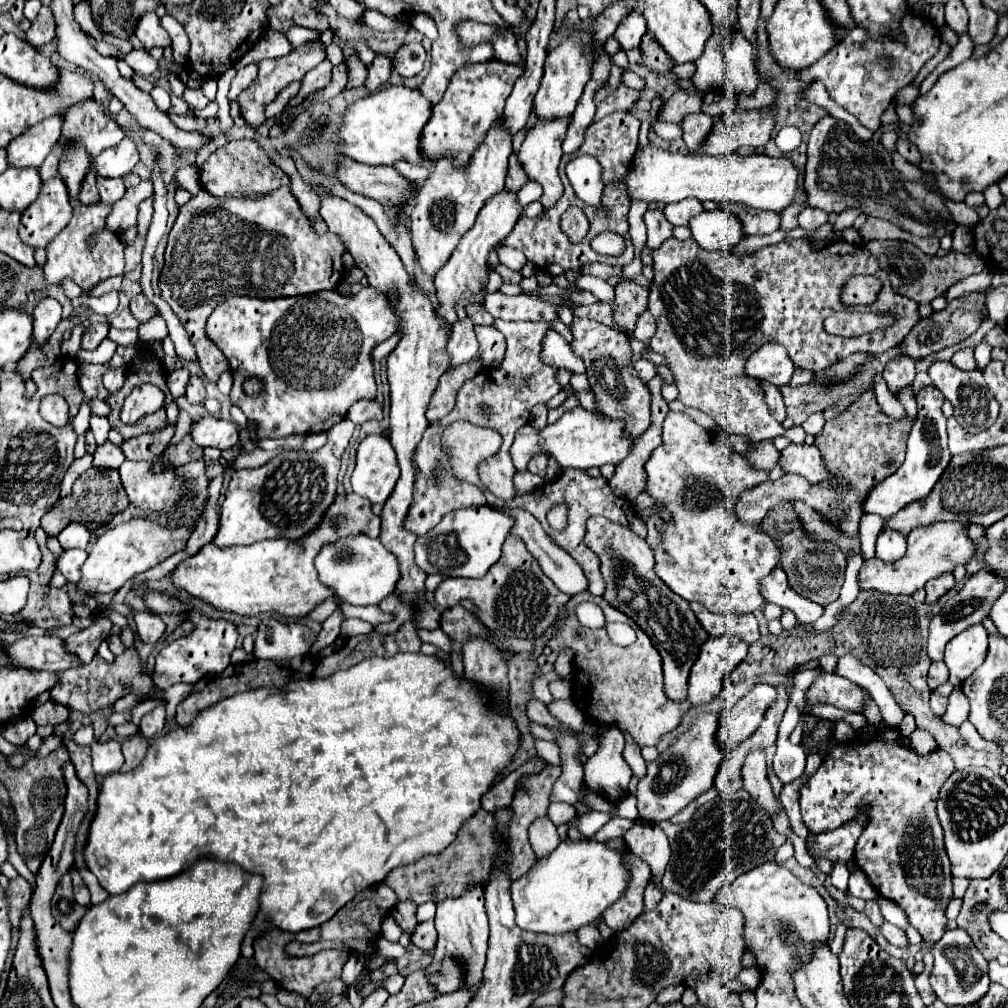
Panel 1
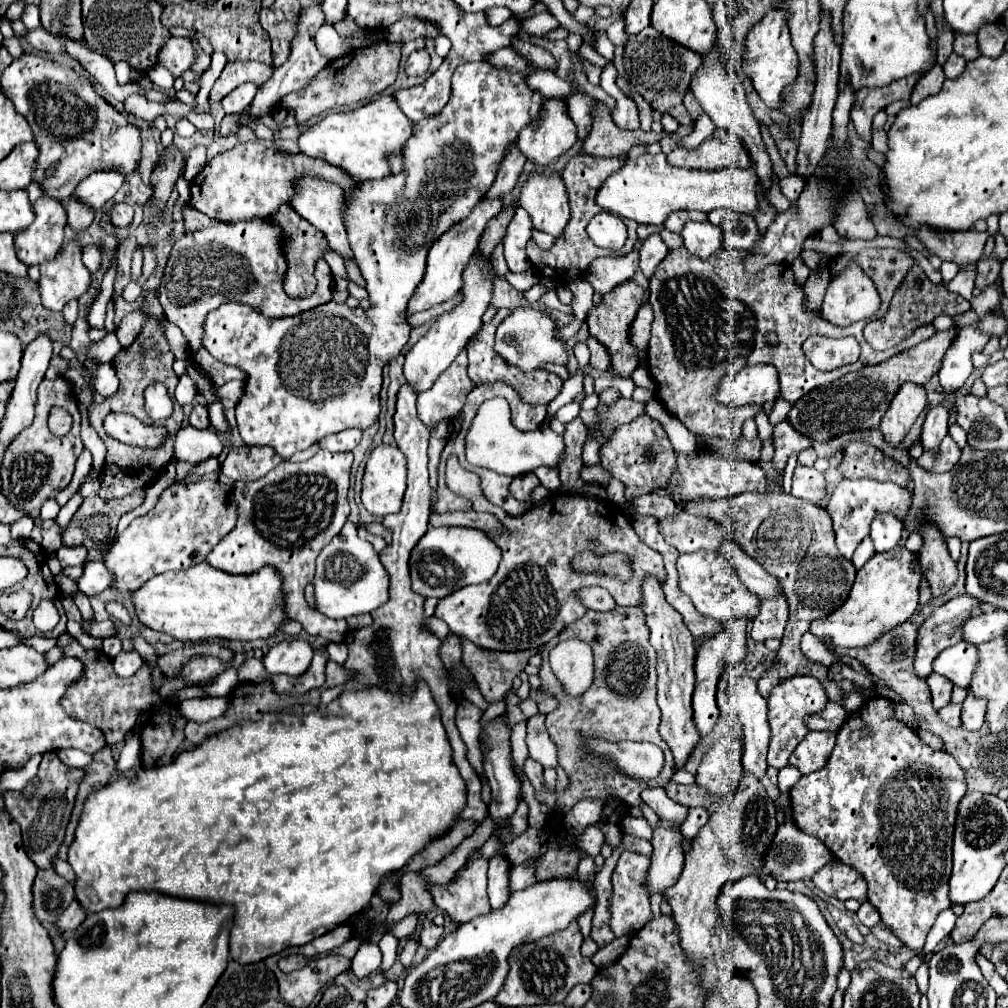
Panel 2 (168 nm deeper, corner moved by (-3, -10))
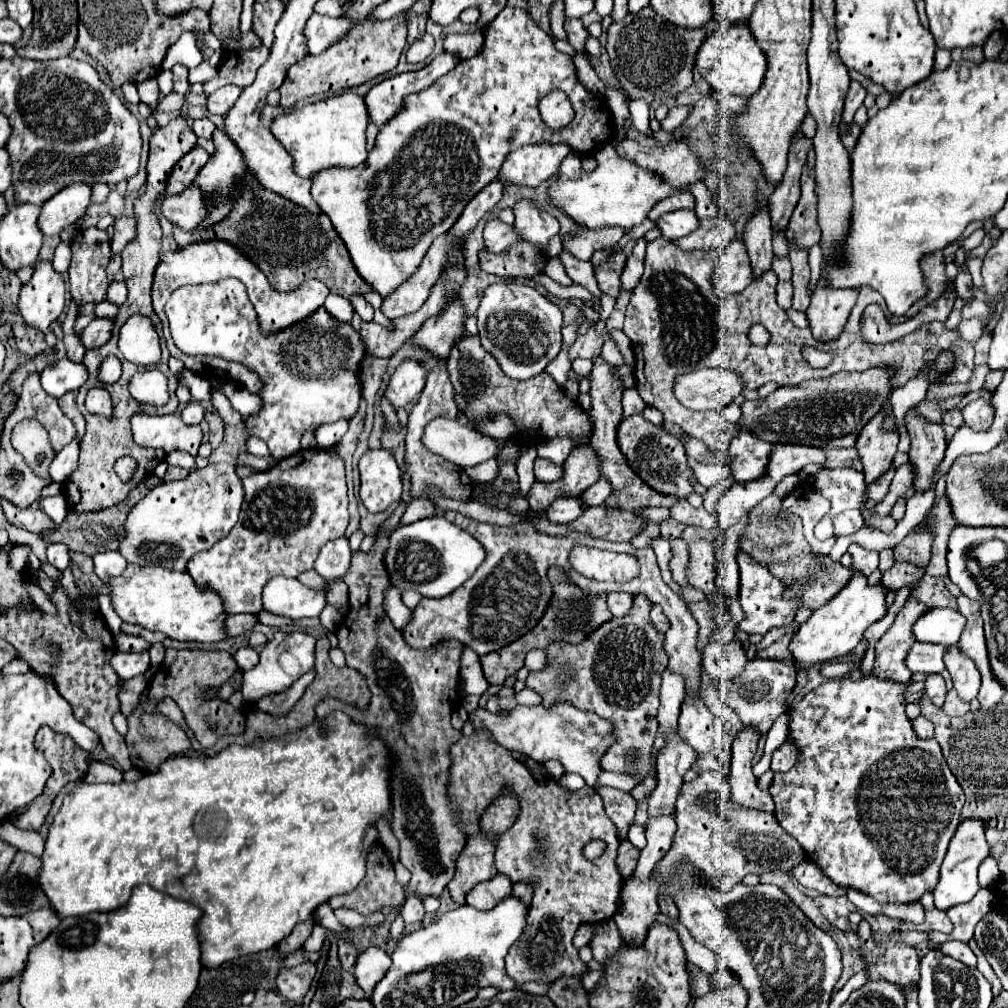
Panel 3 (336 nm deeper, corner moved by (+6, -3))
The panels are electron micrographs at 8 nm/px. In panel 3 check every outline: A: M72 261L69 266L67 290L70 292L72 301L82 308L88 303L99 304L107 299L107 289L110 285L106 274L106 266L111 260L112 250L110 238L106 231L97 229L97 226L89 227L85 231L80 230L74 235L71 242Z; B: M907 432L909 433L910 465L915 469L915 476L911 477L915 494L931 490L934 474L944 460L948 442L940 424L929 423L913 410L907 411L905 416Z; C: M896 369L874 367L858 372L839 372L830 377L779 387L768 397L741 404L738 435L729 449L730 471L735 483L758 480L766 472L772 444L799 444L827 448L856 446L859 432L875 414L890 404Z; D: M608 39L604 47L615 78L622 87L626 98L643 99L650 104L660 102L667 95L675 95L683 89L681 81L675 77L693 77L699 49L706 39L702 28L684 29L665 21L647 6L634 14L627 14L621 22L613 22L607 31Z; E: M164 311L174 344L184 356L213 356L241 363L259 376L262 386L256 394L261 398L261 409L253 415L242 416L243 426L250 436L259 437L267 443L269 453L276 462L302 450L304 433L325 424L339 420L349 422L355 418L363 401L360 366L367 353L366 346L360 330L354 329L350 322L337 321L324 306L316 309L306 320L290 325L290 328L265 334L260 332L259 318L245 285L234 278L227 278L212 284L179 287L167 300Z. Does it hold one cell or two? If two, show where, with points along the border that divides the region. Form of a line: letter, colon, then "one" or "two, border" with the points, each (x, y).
A: one
B: one
C: two, border (741, 429), (744, 428), (771, 444)
D: one
E: one

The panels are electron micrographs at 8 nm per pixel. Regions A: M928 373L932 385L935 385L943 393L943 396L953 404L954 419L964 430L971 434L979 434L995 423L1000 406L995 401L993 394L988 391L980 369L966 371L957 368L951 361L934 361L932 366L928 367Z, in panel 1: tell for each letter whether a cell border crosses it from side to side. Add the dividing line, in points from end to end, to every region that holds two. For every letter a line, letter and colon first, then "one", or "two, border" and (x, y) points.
A: one

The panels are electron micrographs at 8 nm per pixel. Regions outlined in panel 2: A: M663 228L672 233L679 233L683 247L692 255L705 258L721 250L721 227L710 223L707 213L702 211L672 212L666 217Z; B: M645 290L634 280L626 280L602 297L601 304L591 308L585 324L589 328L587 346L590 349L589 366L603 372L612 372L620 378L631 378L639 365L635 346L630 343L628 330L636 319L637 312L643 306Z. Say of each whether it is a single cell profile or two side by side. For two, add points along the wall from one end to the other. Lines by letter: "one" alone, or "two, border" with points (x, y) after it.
A: two, border (707, 221), (690, 220), (679, 232)
B: two, border (589, 337), (595, 338), (605, 348), (609, 356), (608, 371)

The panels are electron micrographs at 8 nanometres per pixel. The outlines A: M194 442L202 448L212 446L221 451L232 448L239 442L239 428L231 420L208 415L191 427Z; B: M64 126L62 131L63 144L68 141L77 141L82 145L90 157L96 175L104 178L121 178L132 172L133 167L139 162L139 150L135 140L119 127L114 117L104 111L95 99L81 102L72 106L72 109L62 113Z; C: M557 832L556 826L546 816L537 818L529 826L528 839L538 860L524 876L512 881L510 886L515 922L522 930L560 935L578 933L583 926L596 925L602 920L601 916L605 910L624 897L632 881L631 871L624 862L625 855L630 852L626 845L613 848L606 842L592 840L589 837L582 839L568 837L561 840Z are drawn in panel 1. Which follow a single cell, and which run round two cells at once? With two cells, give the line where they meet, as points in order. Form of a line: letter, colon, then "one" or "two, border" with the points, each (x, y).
A: one
B: two, border (125, 134), (115, 145), (106, 147), (91, 160)
C: two, border (560, 839), (549, 853), (538, 859)

